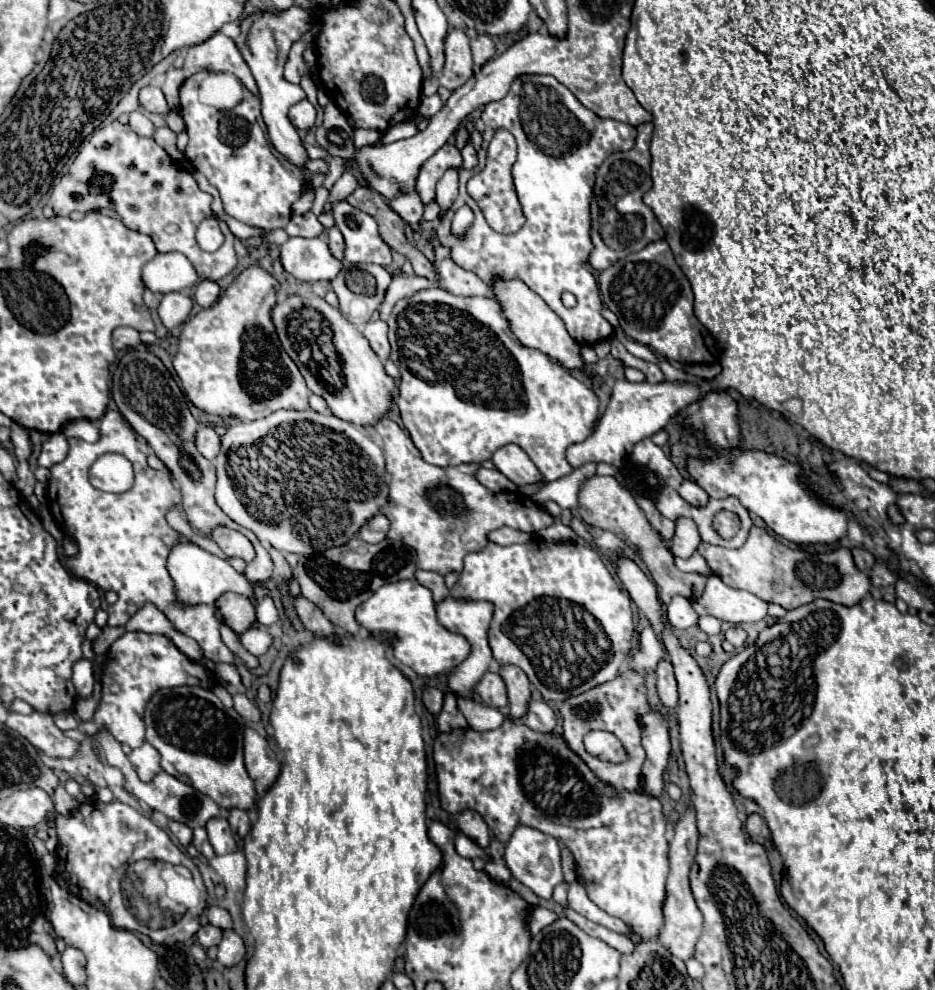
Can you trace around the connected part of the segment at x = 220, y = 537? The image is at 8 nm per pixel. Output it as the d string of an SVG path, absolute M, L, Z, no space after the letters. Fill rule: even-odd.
M224 525L220 527L214 527L212 533L210 533L210 539L218 543L218 547L224 551L226 557L240 557L244 559L246 563L250 563L254 559L254 547L252 543L238 531L232 531Z

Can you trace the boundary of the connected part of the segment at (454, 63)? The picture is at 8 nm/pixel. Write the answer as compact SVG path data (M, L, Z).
M452 29L444 45L446 45L446 51L444 51L446 63L444 63L441 76L436 81L437 87L458 89L474 75L470 43L468 43L468 37L460 29Z

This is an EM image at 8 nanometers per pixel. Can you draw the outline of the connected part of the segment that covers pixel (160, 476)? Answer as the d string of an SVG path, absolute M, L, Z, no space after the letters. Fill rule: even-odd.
M106 411L104 413L104 417L100 419L100 435L102 437L96 443L86 443L82 439L68 439L68 455L64 457L64 461L50 467L50 481L48 481L48 489L46 489L48 507L54 515L56 525L68 537L72 537L72 541L80 549L80 553L76 557L66 559L66 567L78 579L84 579L84 581L88 581L88 583L92 583L92 585L96 585L104 591L116 591L118 593L118 601L108 607L108 625L110 627L114 627L114 625L124 627L126 621L138 609L142 609L146 603L152 603L152 605L158 607L158 611L162 611L168 617L168 621L176 627L176 631L184 633L186 637L192 637L202 647L206 659L210 659L210 661L234 661L234 653L220 639L220 623L222 621L216 617L214 605L182 605L176 599L176 585L174 585L174 581L172 581L172 577L166 569L166 559L168 559L168 553L172 551L174 545L190 541L190 539L184 537L182 533L174 531L166 521L166 513L174 505L180 505L180 501L182 501L180 491L172 483L172 477L168 475L168 471L154 471L154 469L148 467L146 453L138 449L134 429L128 425L128 421L124 421L124 417L118 411ZM104 453L124 455L134 465L136 483L126 493L120 493L120 495L118 493L104 493L104 491L90 485L88 469Z

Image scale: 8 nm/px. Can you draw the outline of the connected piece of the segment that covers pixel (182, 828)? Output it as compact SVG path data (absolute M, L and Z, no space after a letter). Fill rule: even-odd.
M168 821L168 827L170 827L170 831L178 837L178 841L180 841L184 847L192 841L192 829L190 829L188 825L178 823L178 821Z

